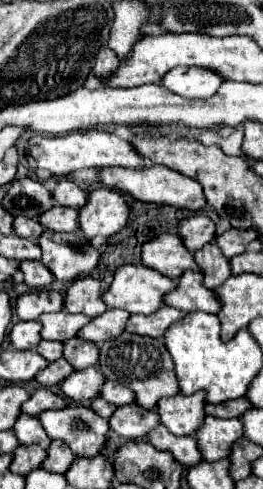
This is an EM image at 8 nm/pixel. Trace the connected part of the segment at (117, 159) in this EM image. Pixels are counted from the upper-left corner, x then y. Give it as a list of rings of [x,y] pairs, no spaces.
[[[72,131],[66,135],[58,137],[40,137],[34,135],[28,141],[28,159],[32,165],[38,169],[48,169],[56,177],[66,177],[74,171],[88,169],[88,167],[144,167],[146,161],[138,151],[134,151],[132,143],[116,137],[114,133],[104,133],[104,131]]]

